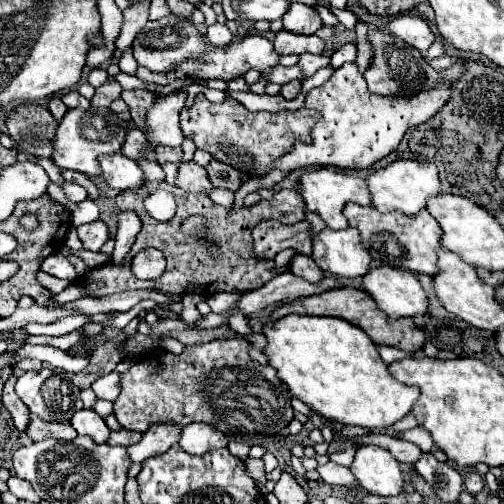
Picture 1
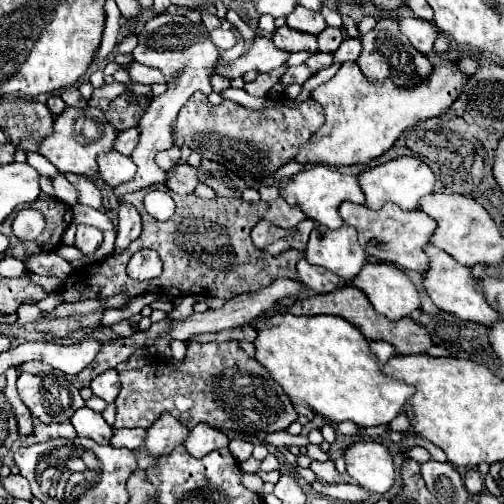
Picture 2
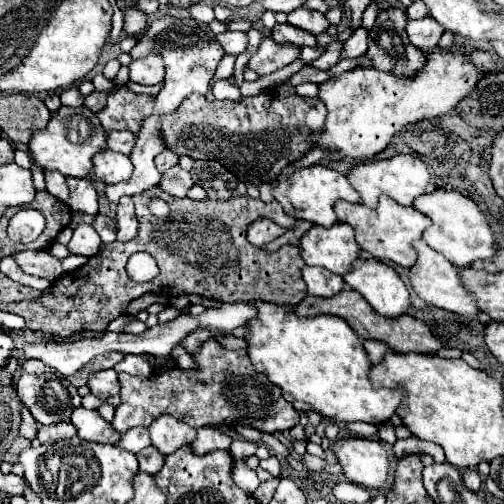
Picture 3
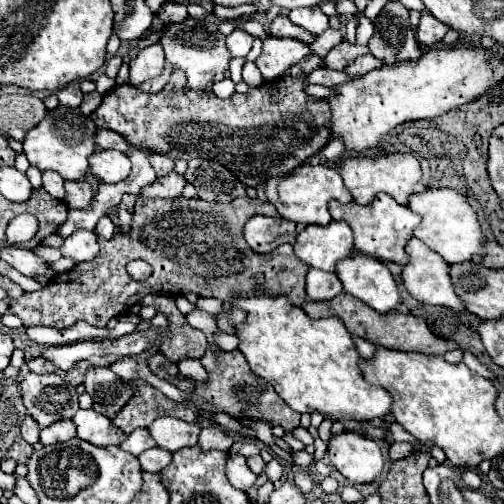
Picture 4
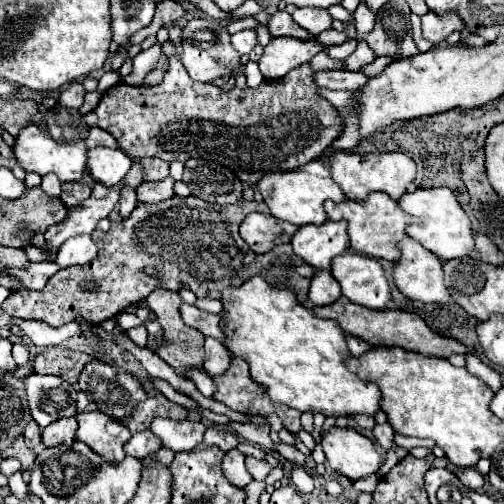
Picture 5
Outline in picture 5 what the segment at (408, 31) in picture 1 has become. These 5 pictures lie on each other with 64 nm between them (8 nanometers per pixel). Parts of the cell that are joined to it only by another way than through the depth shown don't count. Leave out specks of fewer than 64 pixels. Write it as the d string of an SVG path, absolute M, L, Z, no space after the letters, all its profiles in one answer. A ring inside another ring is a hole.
M428 12L422 16L422 34L432 44L440 44L446 40L448 34L454 30L464 30L464 22L460 20L458 12L446 12L444 16L436 12Z

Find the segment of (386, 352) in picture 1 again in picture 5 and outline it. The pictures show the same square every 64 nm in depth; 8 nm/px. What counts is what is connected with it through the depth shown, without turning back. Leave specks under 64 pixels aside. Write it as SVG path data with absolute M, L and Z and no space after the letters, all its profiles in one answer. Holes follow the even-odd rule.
M346 336L346 342L348 342L348 350L352 352L352 356L360 356L360 354L364 354L364 352L368 352L372 348L368 342L364 342L364 340L356 338L356 336Z

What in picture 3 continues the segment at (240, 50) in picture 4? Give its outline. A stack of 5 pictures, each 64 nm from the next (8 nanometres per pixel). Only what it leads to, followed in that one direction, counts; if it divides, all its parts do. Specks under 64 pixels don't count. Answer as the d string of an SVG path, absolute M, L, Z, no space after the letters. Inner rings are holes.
M226 32L226 34L220 34L218 38L220 38L220 44L222 44L222 48L226 50L226 54L238 56L238 54L242 54L242 52L246 50L246 46L248 46L248 36L246 36L246 32Z

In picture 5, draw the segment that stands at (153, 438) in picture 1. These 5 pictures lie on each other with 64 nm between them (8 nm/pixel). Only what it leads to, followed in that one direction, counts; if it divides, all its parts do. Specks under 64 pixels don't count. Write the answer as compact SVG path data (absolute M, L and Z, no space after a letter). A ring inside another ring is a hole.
M156 418L150 430L162 440L162 446L174 452L188 452L202 442L206 426L202 422L192 422L192 420L176 422L168 418Z

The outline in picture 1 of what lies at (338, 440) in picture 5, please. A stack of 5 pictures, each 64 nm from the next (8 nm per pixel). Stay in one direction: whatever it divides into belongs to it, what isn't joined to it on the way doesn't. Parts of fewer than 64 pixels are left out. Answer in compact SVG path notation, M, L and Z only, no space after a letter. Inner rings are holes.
M358 446L350 464L358 484L376 496L398 496L402 490L402 472L398 460L380 446Z

